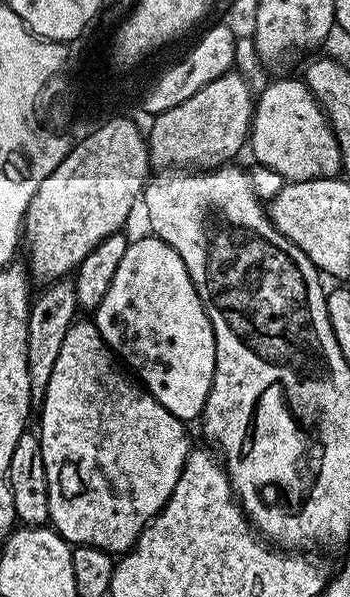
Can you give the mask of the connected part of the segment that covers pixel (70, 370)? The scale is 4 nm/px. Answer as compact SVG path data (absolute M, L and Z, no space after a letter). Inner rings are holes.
M89 320L89 322L74 321L67 332L63 344L60 345L59 356L56 357L51 380L47 383L45 398L39 403L39 409L41 409L39 437L41 440L41 451L43 452L43 468L47 468L49 522L52 529L56 530L62 539L73 546L98 547L100 550L105 550L112 554L128 553L134 543L137 542L138 536L153 521L153 517L165 507L171 492L175 492L175 484L179 484L179 476L183 472L183 464L187 460L191 449L189 434L185 431L188 430L186 423L180 422L175 416L171 416L171 412L167 412L167 408L163 408L163 404L159 404L159 400L155 400L155 396L151 396L148 390L138 385L122 369L113 351L110 350L108 344L103 340L96 321L93 320Z

